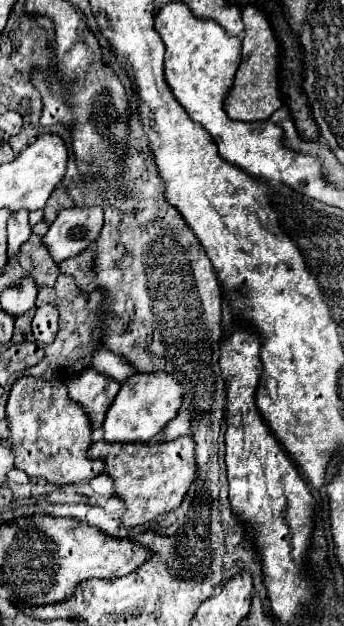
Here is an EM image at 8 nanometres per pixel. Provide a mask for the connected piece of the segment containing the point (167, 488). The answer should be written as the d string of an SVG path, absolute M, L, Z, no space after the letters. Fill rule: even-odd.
M176 438L172 442L152 442L152 444L110 444L98 440L90 444L88 456L92 460L104 462L104 472L114 480L116 496L124 502L122 526L134 528L158 518L164 512L176 510L188 484L196 476L194 464L194 444L192 438Z

